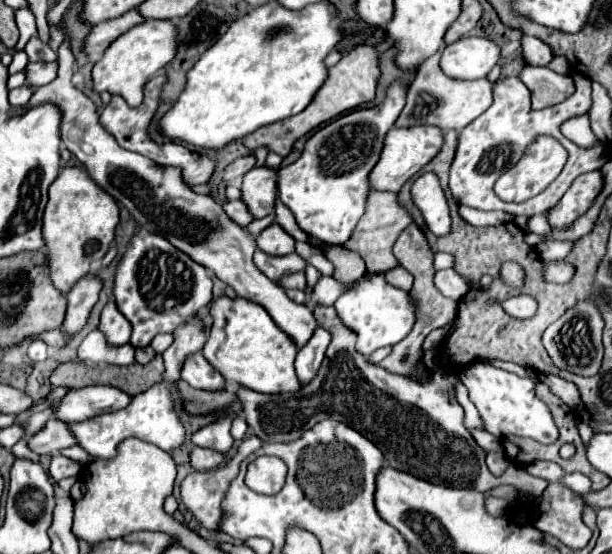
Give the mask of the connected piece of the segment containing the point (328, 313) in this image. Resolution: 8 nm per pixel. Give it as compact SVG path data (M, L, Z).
M317 306L315 318L321 328L329 330L331 344L327 348L325 360L321 364L319 376L305 386L305 390L299 390L295 394L259 394L249 388L239 388L237 396L243 402L245 422L253 430L255 436L259 436L263 442L293 442L297 440L305 430L315 426L321 420L335 418L337 422L343 422L369 438L381 452L385 452L385 464L391 468L397 468L401 472L409 472L413 476L421 476L423 480L449 486L449 488L471 488L477 492L489 492L495 486L515 486L517 492L527 492L539 498L539 494L548 486L548 482L531 476L527 468L509 466L509 470L503 476L493 476L485 464L485 452L477 446L477 442L471 438L471 432L463 424L463 408L455 400L455 382L459 380L455 374L437 370L431 382L415 382L397 374L391 374L379 366L369 364L357 350L355 350L355 334L343 322L339 320L337 312L333 308Z

